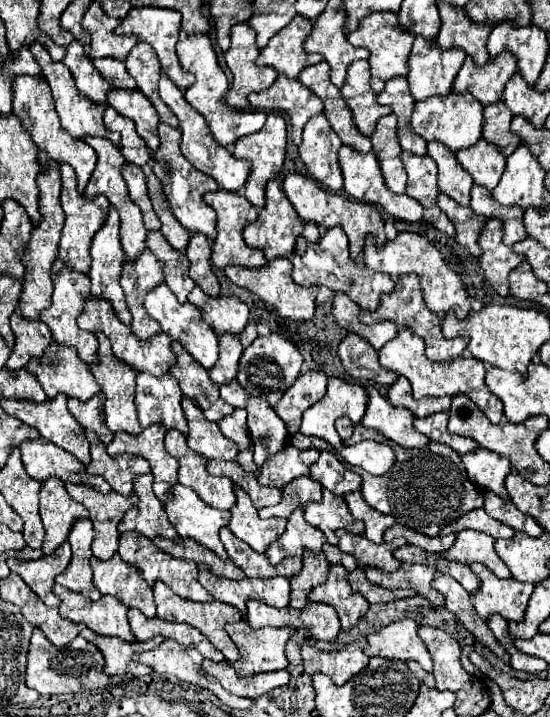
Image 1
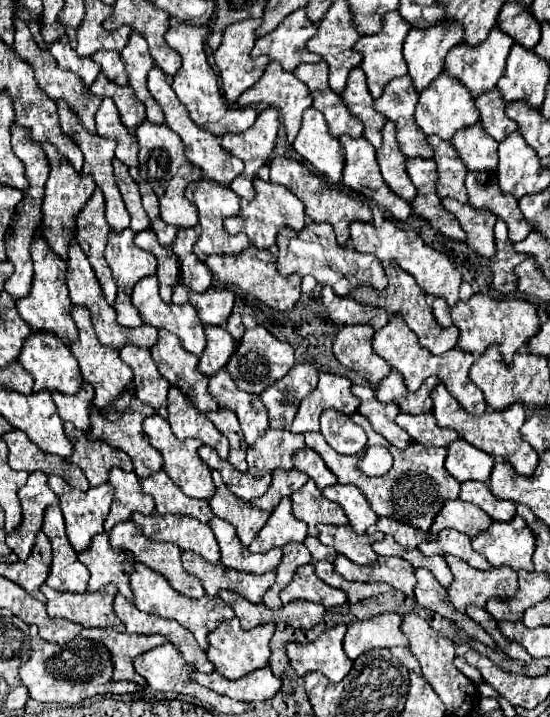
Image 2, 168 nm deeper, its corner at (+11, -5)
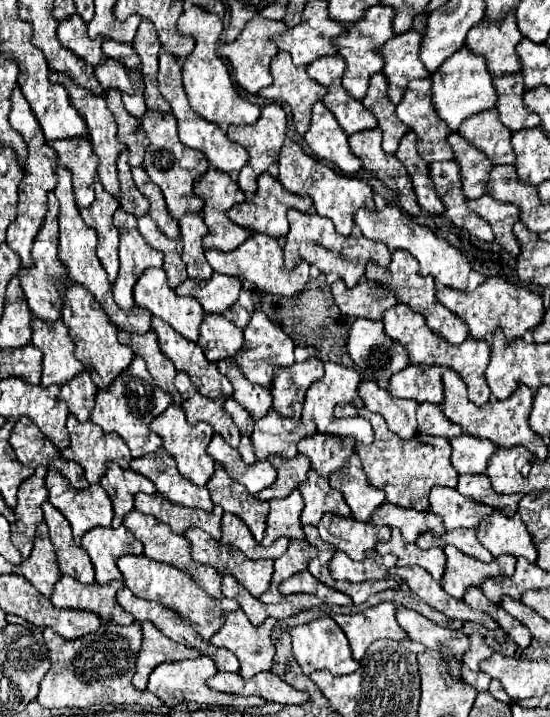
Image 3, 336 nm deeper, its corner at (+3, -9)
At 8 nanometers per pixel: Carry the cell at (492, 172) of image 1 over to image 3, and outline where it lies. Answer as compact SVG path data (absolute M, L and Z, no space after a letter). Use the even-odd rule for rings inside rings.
M496 107L482 111L482 115L472 115L464 119L458 131L466 137L474 147L486 153L486 157L494 165L512 165L514 151L512 151L512 131L500 123L500 115L496 115Z

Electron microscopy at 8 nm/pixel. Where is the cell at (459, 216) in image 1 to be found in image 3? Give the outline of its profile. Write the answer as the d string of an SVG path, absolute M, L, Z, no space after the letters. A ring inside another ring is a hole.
M482 195L476 201L468 201L468 205L474 213L478 213L484 221L488 221L492 225L496 241L512 257L518 257L520 243L512 233L512 225L516 221L520 221L520 207L516 207L512 203L496 203L496 199L492 199L492 195Z

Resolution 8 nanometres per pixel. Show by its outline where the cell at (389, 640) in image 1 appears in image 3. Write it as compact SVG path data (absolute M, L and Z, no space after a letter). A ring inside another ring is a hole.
M386 601L376 607L368 607L362 613L354 615L332 615L332 619L346 633L352 649L352 657L360 661L372 641L376 639L394 639L404 641L408 635L396 621L396 605Z

